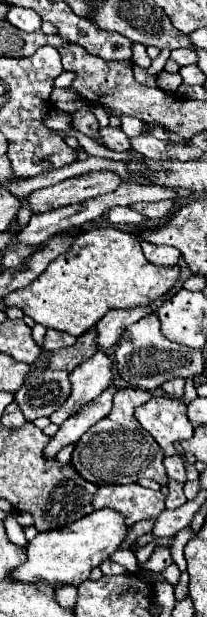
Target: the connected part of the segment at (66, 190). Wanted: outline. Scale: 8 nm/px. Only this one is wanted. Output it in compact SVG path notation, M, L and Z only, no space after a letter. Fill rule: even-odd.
M100 170L100 172L88 172L82 176L68 178L56 186L48 186L42 190L36 190L30 194L30 206L34 214L50 212L60 206L70 206L76 202L84 202L88 198L94 198L98 194L114 192L122 184L122 178L118 178L116 172Z

